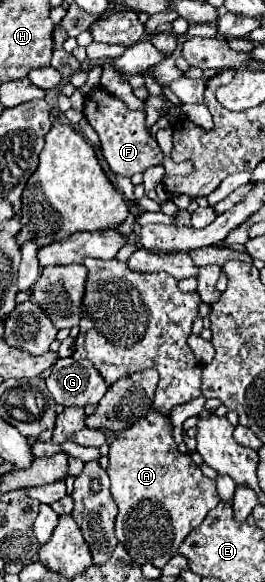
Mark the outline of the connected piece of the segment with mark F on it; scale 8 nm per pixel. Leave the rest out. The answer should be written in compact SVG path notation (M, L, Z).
M98 85L86 95L82 113L88 119L88 123L96 129L100 143L102 143L102 155L106 157L106 161L114 173L132 177L134 173L144 173L148 167L162 165L164 155L162 155L156 139L150 135L150 131L146 127L144 111L128 109L126 103L122 103L116 95L108 93L106 89L102 89Z

